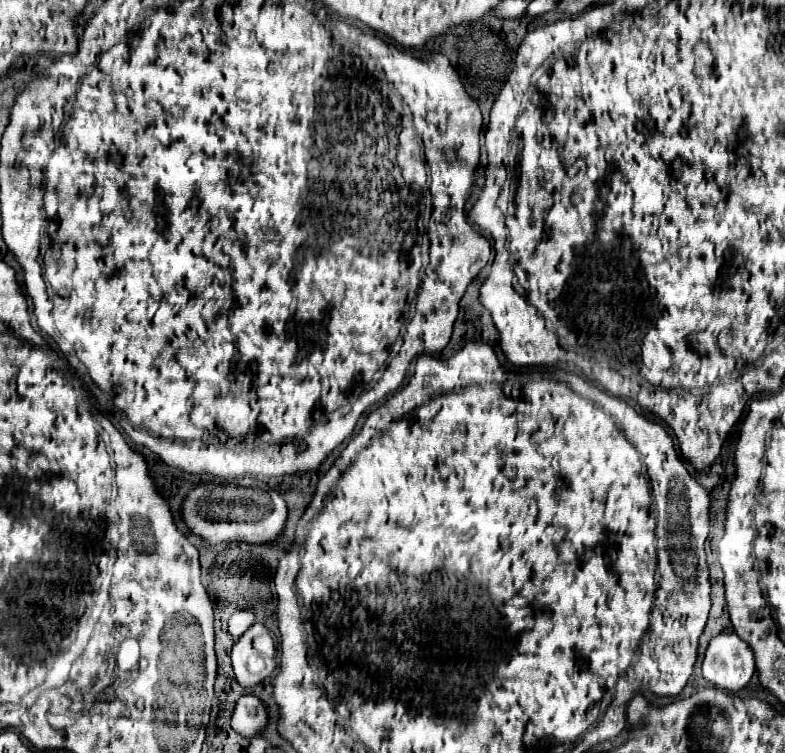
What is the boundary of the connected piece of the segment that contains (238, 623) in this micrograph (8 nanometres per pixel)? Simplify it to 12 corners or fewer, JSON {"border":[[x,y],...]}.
{"border":[[235,611],[227,621],[227,631],[237,639],[255,621],[249,611]]}

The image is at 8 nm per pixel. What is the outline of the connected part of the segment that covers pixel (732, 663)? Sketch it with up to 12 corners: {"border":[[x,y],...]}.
{"border":[[737,633],[711,639],[709,685],[737,693],[751,681],[753,651]]}

